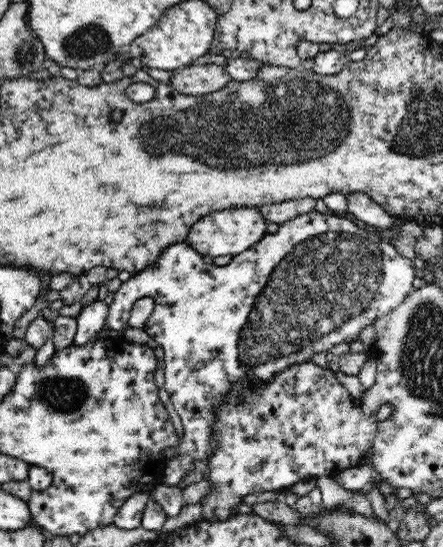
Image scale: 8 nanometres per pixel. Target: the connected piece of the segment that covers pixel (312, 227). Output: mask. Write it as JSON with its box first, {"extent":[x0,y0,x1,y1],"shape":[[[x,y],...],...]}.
{"extent":[104,210,418,485],"shape":[[[316,210],[282,222],[275,233],[266,233],[265,238],[261,238],[261,242],[257,242],[251,248],[234,256],[227,265],[218,266],[213,263],[207,264],[203,261],[202,257],[202,254],[193,249],[186,240],[165,247],[161,251],[159,258],[154,262],[154,265],[149,265],[138,273],[132,273],[129,280],[124,282],[118,291],[114,293],[114,302],[108,306],[108,315],[104,327],[122,332],[123,328],[128,326],[130,311],[135,302],[139,298],[143,298],[143,296],[153,298],[155,309],[142,329],[147,332],[150,338],[155,339],[159,343],[158,346],[161,346],[164,350],[164,387],[170,396],[175,410],[177,410],[177,414],[181,417],[184,428],[184,435],[180,438],[180,443],[176,447],[179,456],[164,463],[162,480],[167,485],[179,484],[187,476],[187,472],[191,472],[194,468],[192,463],[194,460],[206,462],[209,456],[213,454],[211,426],[215,424],[215,412],[217,412],[219,404],[225,400],[225,396],[235,390],[235,386],[261,388],[261,386],[265,386],[265,382],[271,382],[271,378],[277,372],[281,372],[283,368],[298,363],[305,363],[315,353],[329,351],[329,348],[332,348],[335,344],[341,344],[343,342],[351,344],[351,342],[359,338],[359,332],[363,328],[369,326],[369,324],[373,324],[379,317],[392,312],[404,302],[405,298],[415,289],[413,287],[413,279],[418,275],[418,271],[414,267],[411,259],[401,256],[396,246],[389,240],[383,239],[377,233],[367,232],[367,230],[357,227],[351,220],[339,217],[337,214],[333,214],[332,212],[323,214]]]}

